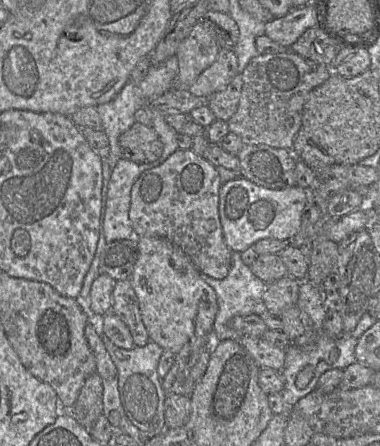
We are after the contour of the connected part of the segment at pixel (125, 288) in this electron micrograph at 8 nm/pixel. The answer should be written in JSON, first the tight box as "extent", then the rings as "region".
{"extent":[111,279,150,347],"region":[[[130,279],[116,282],[112,292],[111,311],[127,325],[135,346],[143,347],[150,341]]]}

